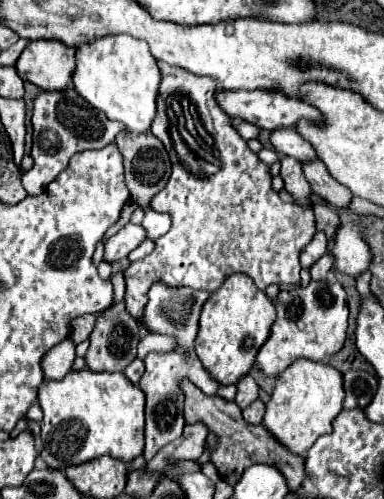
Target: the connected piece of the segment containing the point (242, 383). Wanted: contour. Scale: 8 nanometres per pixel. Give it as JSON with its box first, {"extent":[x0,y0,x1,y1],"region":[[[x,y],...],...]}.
{"extent":[235,375,257,409],"region":[[[251,375],[243,377],[237,381],[237,395],[235,395],[235,403],[245,409],[249,403],[253,403],[253,399],[257,399],[257,383]]]}

